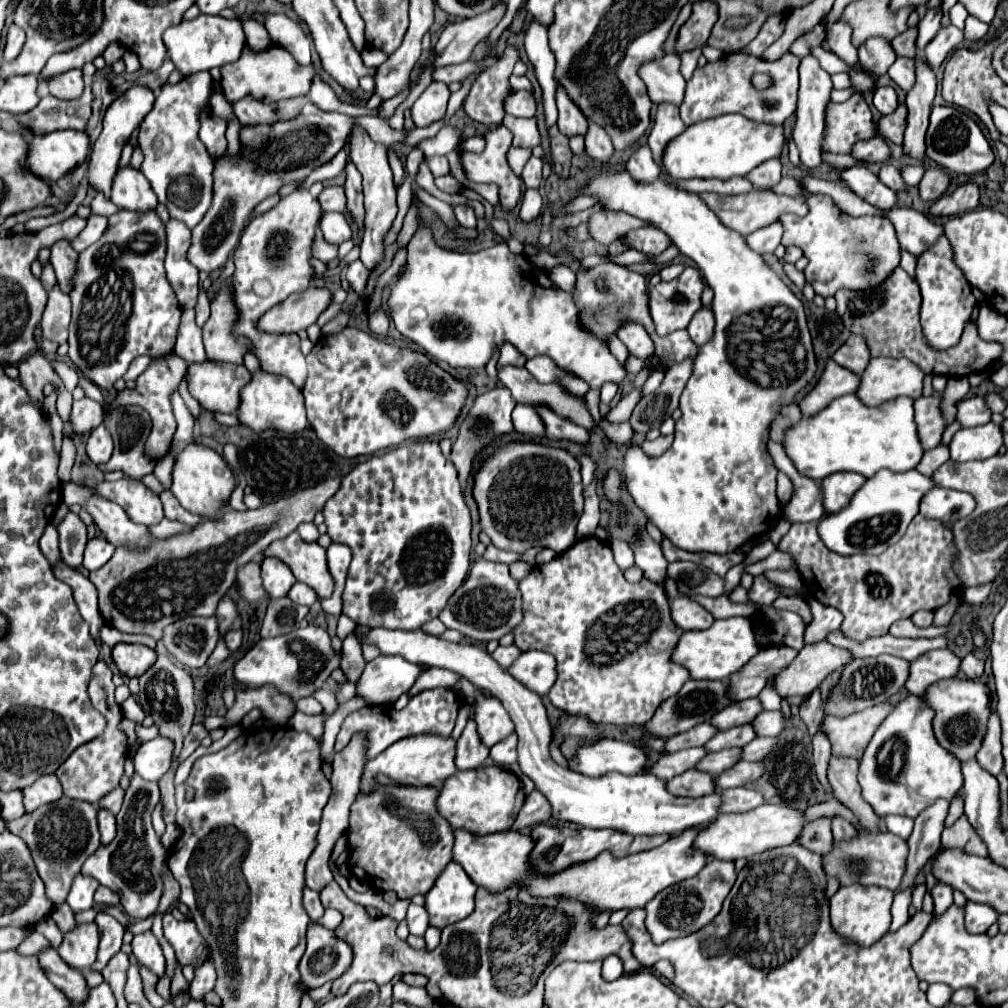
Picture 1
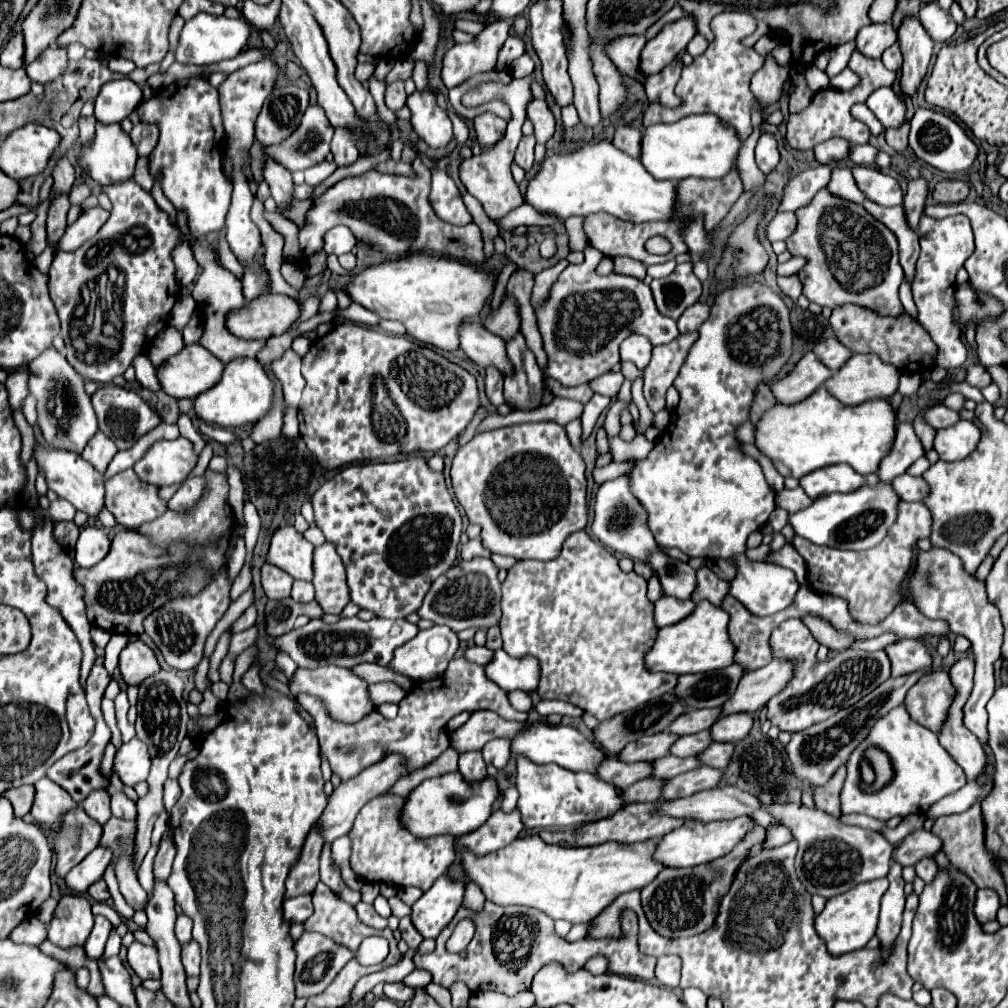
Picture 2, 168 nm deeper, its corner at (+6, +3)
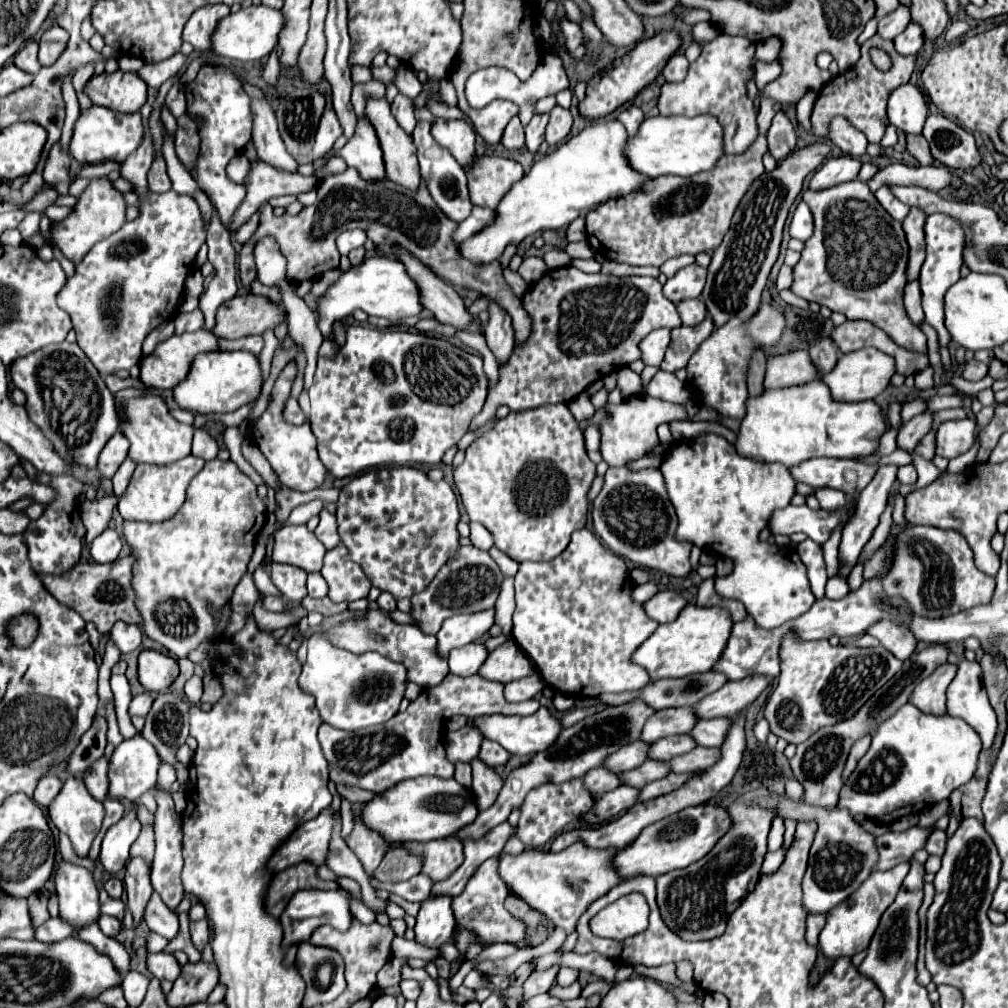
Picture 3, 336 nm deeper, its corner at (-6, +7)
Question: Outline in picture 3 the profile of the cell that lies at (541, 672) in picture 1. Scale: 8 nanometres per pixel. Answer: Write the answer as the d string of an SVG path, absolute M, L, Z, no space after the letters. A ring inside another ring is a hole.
M508 640L502 646L498 646L496 650L492 650L490 656L486 658L484 666L478 670L480 676L502 682L502 684L532 676L534 672L536 672L534 662L526 656L526 652L522 652L516 646L514 640Z

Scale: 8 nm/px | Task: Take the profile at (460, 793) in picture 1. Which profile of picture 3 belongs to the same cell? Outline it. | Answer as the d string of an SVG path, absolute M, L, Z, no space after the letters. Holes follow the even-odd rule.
M422 776L412 780L402 780L394 788L378 794L362 810L362 820L368 828L380 832L390 842L430 842L438 838L448 838L472 824L478 816L478 806L474 804L472 790L460 786L454 778L442 780L436 776Z

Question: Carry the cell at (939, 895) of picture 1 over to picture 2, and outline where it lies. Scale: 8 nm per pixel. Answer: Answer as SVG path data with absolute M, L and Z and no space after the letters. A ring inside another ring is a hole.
M926 856L926 858L918 860L918 864L916 864L916 874L918 874L926 884L934 880L936 872L938 872L938 864L934 862L932 856Z

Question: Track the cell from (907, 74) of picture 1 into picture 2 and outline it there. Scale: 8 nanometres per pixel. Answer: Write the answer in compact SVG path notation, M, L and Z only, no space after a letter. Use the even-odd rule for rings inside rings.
M894 42L890 48L884 50L882 62L884 62L884 66L888 70L900 70L900 66L902 66L902 54L900 54L900 44L898 42Z

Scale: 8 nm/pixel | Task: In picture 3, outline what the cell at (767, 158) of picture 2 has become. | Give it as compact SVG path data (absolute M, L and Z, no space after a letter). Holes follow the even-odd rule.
M778 112L772 120L772 126L768 130L768 150L776 162L784 160L784 156L790 156L796 150L794 126L784 112Z

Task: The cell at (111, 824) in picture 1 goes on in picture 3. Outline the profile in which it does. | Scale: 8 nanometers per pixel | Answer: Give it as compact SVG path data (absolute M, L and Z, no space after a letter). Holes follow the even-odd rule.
M100 758L92 766L92 770L88 770L84 784L98 802L104 802L108 798L108 760L106 758Z

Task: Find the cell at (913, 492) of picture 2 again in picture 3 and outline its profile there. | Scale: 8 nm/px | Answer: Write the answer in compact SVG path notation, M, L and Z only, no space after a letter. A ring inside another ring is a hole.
M908 464L908 466L902 466L902 468L898 470L898 482L902 482L902 484L908 484L908 486L916 484L916 472L914 472L914 466L912 466L912 464Z

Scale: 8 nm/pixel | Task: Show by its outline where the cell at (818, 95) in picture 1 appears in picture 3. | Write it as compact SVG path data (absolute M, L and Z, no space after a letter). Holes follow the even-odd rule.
M808 92L806 96L802 96L796 104L796 112L798 112L798 122L804 124L806 128L810 126L810 112L812 112L812 106L816 102L816 92Z

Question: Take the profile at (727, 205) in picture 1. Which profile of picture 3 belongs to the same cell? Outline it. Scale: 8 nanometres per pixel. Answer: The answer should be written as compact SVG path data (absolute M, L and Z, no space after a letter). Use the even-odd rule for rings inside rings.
M852 156L830 158L816 170L816 174L810 180L810 188L818 192L818 190L830 188L834 184L844 184L844 182L856 180L860 164L862 162L858 158L852 158Z

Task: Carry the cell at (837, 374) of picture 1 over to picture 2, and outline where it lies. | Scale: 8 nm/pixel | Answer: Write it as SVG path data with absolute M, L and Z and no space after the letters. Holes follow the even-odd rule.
M806 352L784 378L770 382L770 390L778 402L796 404L820 388L830 374L828 368L818 364L818 358L812 352Z

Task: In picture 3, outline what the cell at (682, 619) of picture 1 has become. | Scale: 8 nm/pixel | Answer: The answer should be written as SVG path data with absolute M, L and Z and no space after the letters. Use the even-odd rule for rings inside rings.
M660 590L654 598L650 598L644 604L644 608L650 618L654 618L660 624L666 624L666 622L674 622L678 614L686 608L686 604L688 602L682 594L672 592L672 590Z

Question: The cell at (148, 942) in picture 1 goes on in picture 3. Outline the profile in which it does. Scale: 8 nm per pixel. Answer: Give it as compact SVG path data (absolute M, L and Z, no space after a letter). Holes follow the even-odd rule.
M148 952L146 966L148 966L148 972L154 978L158 978L158 980L166 978L166 980L172 980L174 982L178 978L178 972L180 972L178 960L172 954L168 954L168 952L158 952L158 954Z

